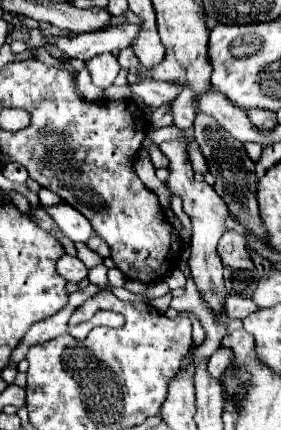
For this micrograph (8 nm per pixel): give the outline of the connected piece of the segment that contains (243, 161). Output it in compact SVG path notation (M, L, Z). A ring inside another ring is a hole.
M197 114L193 136L201 146L201 152L205 152L205 158L209 160L209 172L217 178L215 190L219 196L229 204L231 216L237 216L243 226L247 226L255 236L265 238L265 228L261 228L261 218L257 214L257 198L255 198L255 164L249 160L249 156L243 150L243 142L233 140L233 136L225 134L217 122L211 116Z

